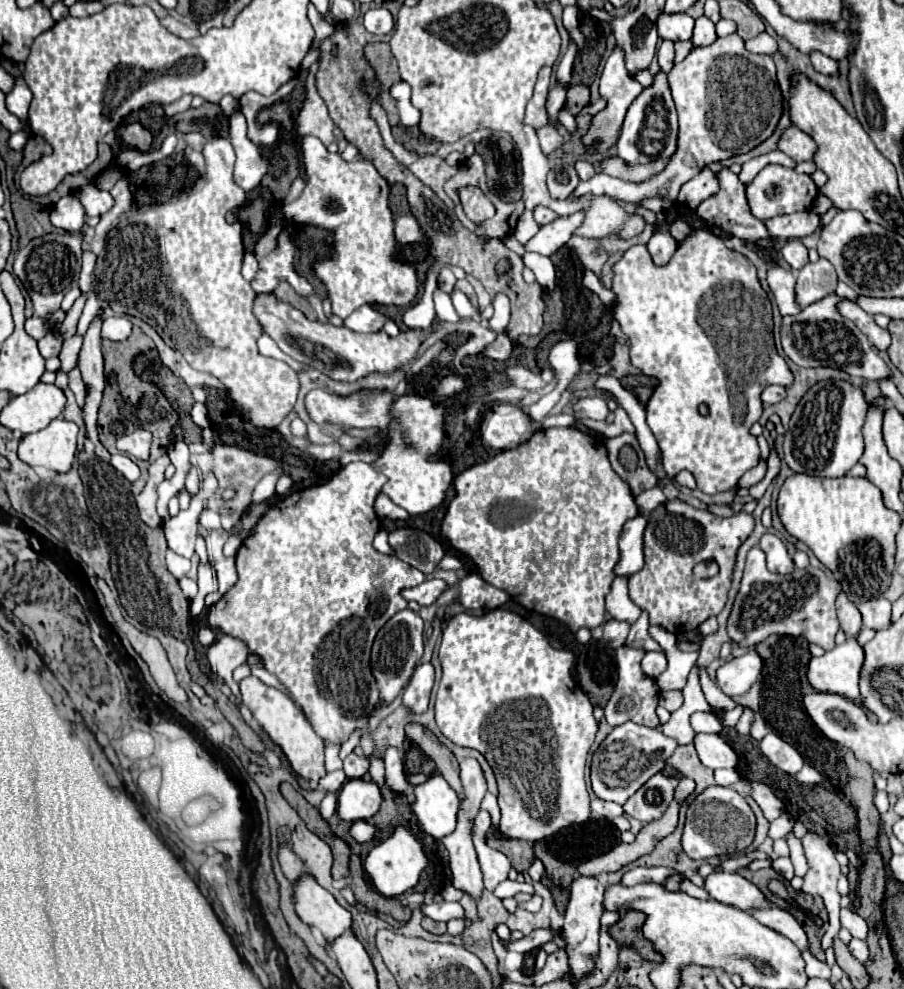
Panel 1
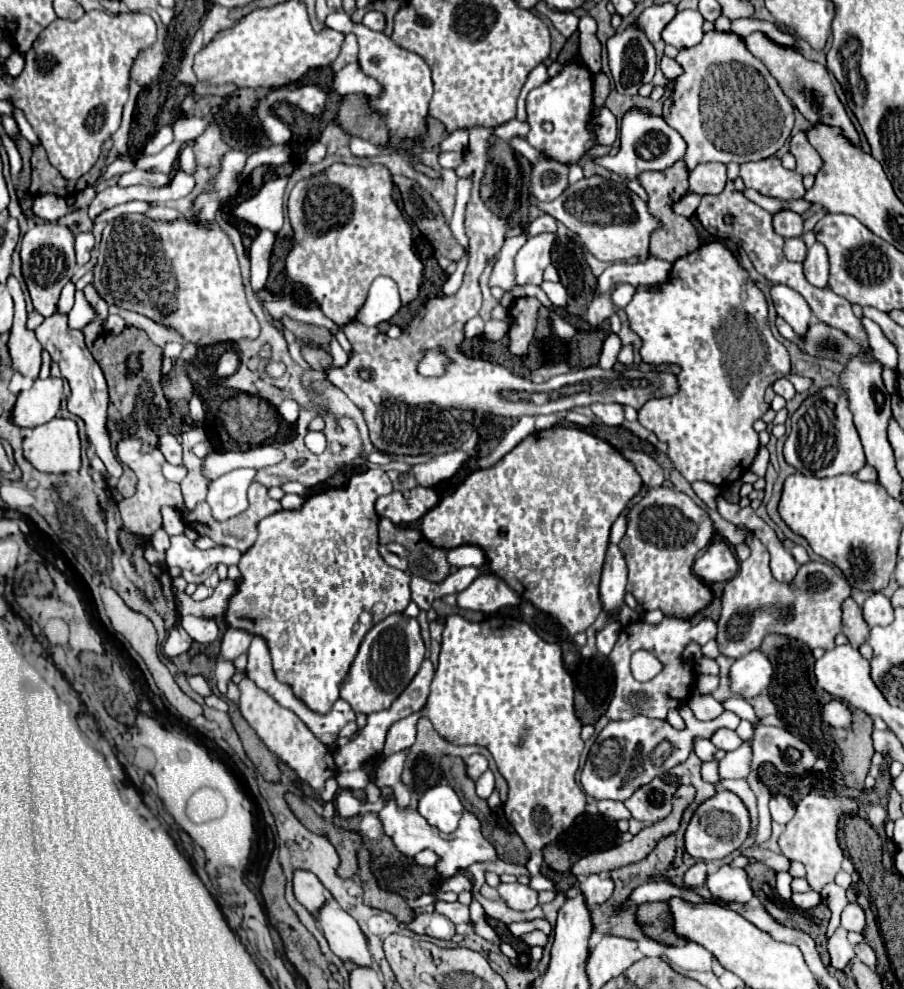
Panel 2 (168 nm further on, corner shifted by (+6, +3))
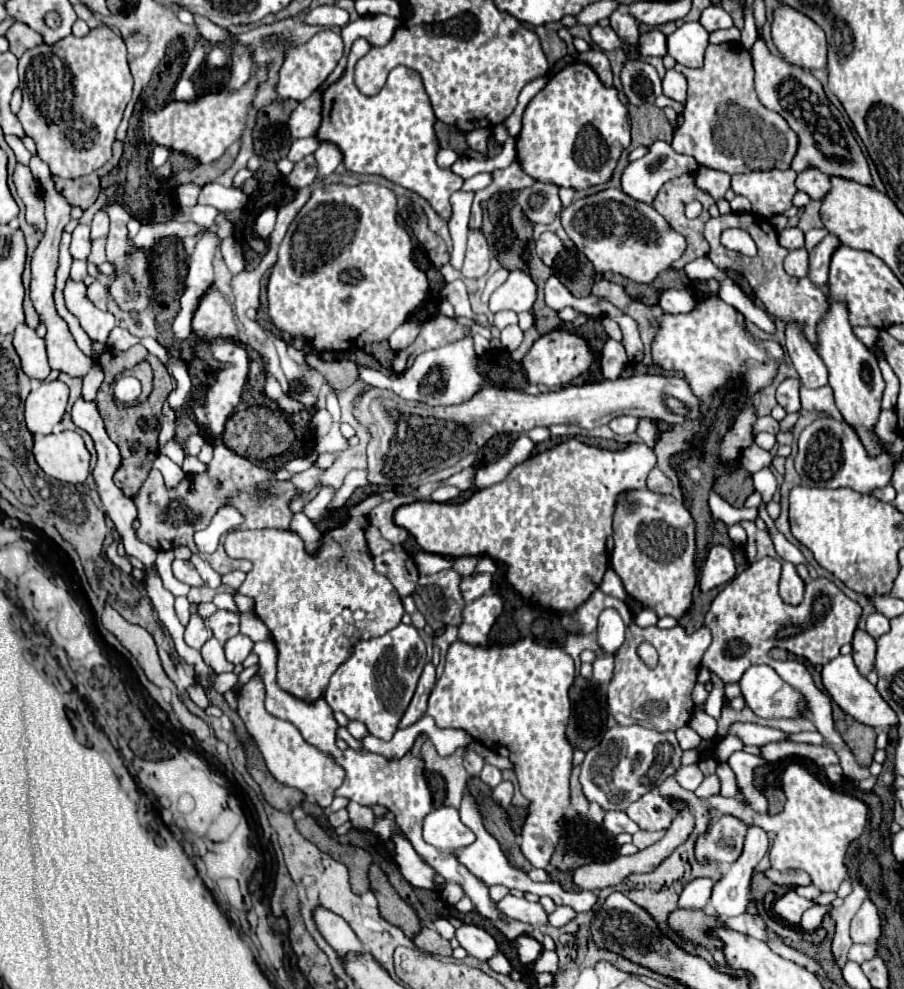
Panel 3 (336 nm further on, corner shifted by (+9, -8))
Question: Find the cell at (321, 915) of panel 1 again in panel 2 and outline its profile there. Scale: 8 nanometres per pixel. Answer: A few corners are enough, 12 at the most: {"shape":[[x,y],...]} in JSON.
{"shape":[[326,903],[316,921],[344,963],[372,967],[354,917]]}

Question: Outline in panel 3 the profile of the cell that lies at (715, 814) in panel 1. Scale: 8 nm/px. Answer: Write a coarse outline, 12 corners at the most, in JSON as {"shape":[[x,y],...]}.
{"shape":[[721,814],[695,842],[699,864],[731,864],[747,826]]}

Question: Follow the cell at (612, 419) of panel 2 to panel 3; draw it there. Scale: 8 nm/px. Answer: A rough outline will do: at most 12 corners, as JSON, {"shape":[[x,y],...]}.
{"shape":[[619,416],[609,422],[615,434],[633,434],[639,418]]}

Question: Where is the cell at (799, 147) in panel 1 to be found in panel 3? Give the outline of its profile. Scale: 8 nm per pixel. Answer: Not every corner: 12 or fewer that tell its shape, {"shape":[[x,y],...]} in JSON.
{"shape":[[817,168],[797,174],[795,184],[811,200],[823,200],[829,176]]}

